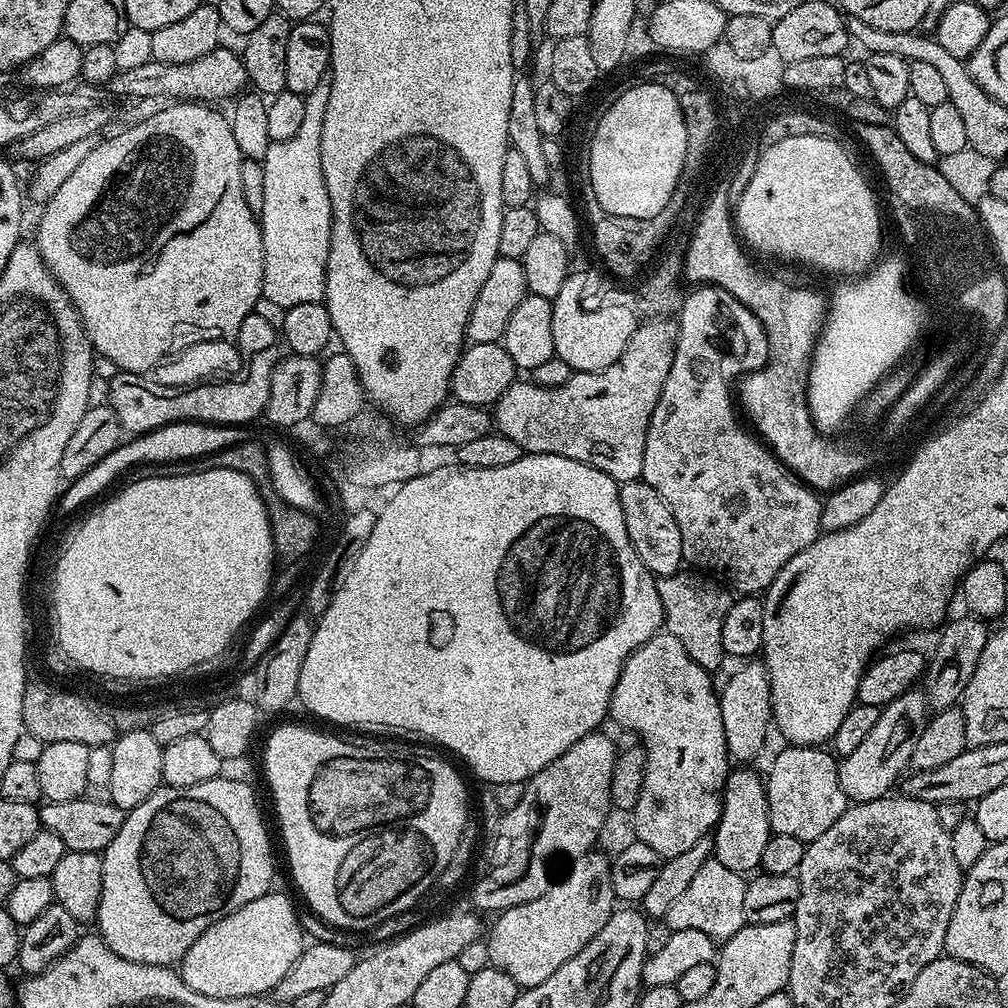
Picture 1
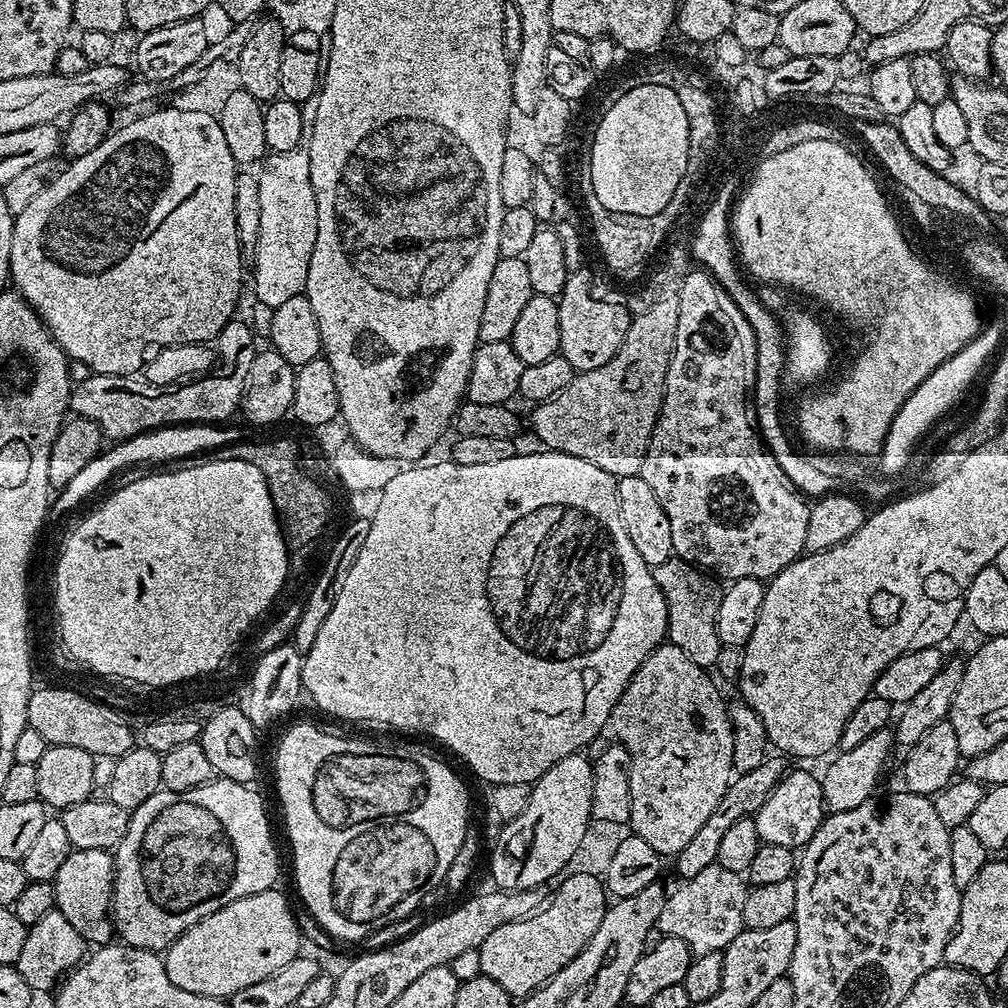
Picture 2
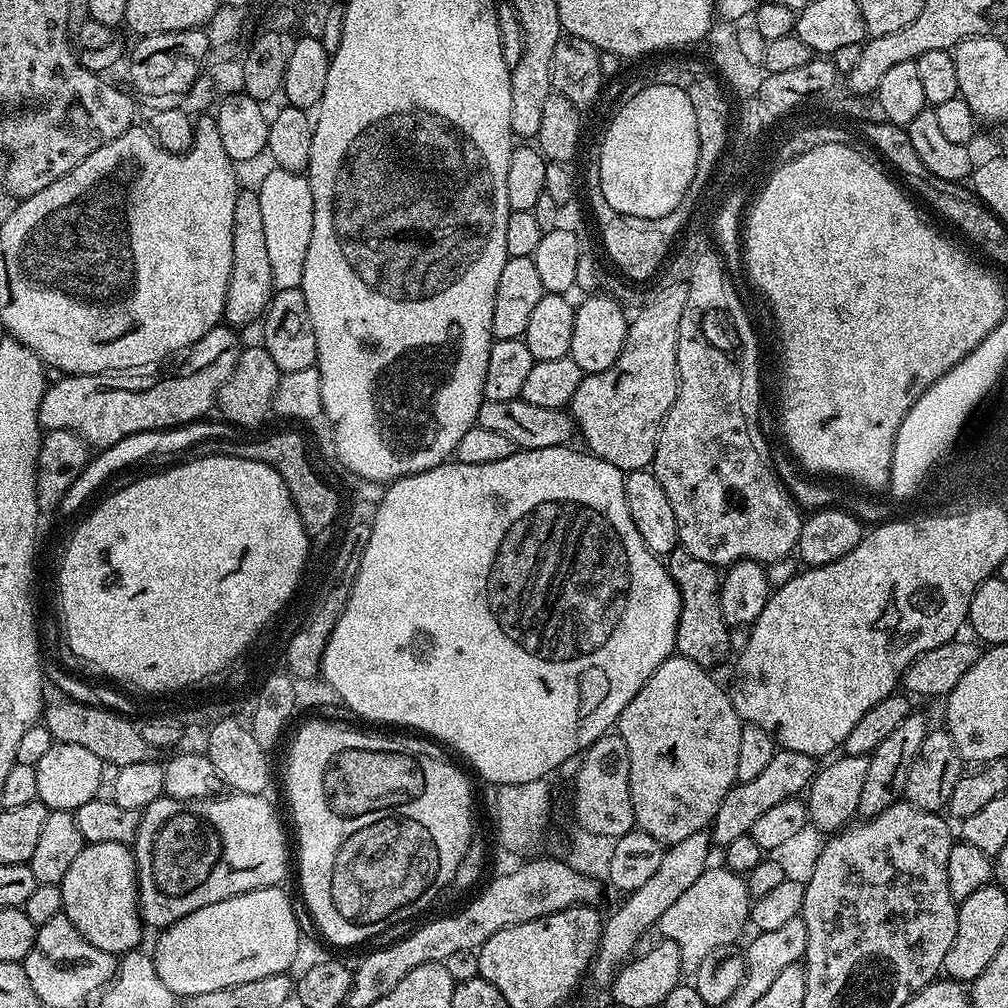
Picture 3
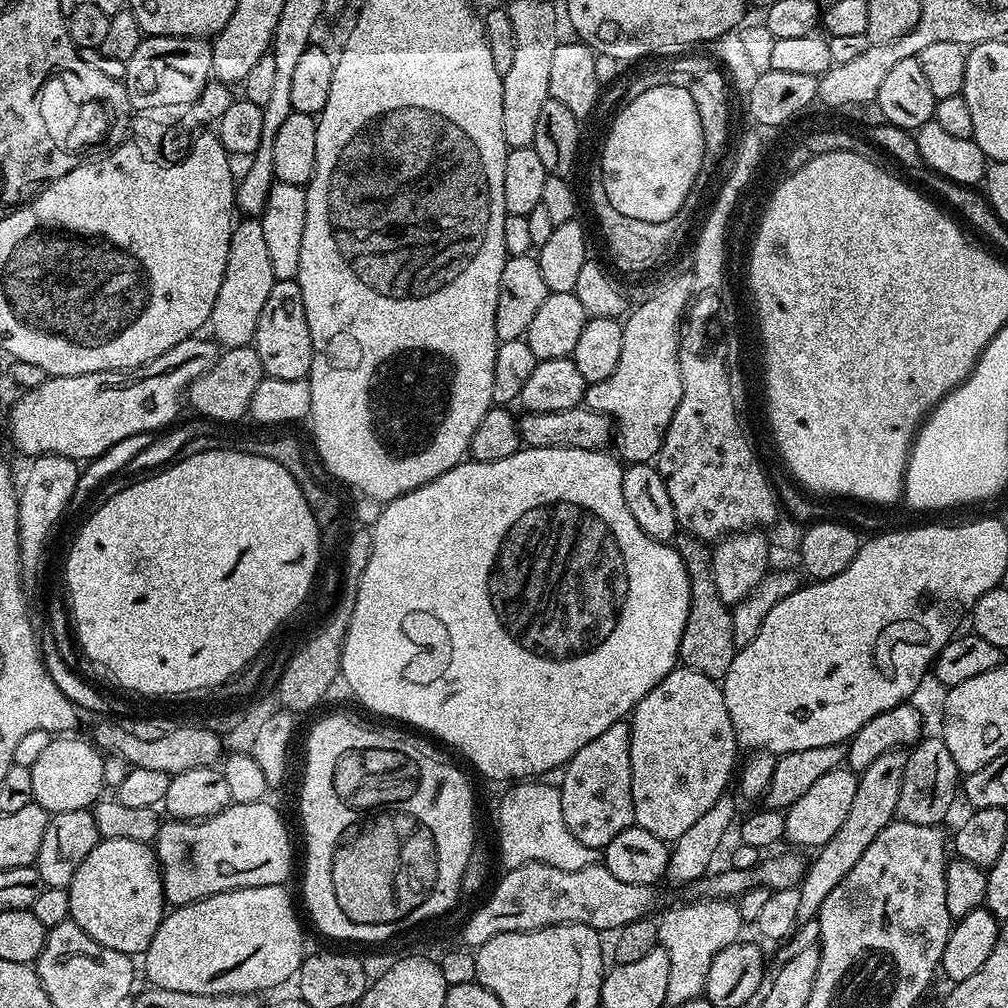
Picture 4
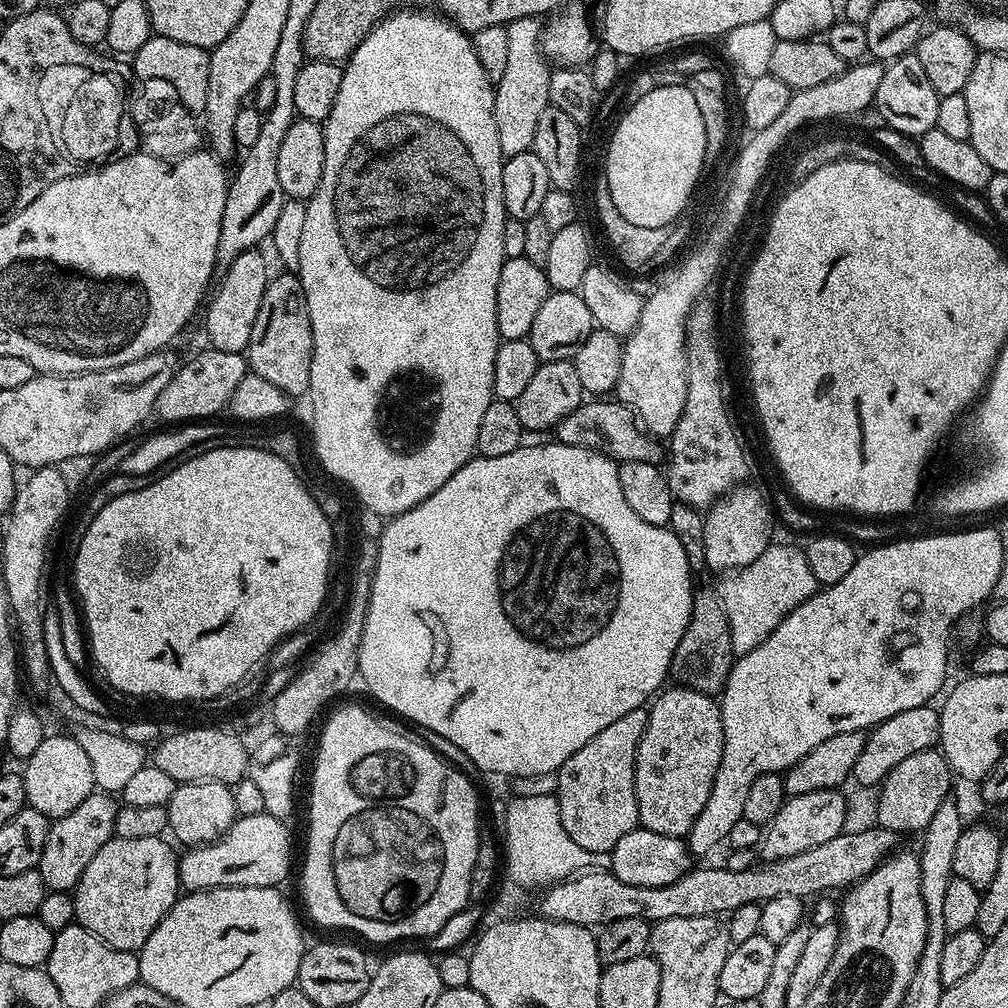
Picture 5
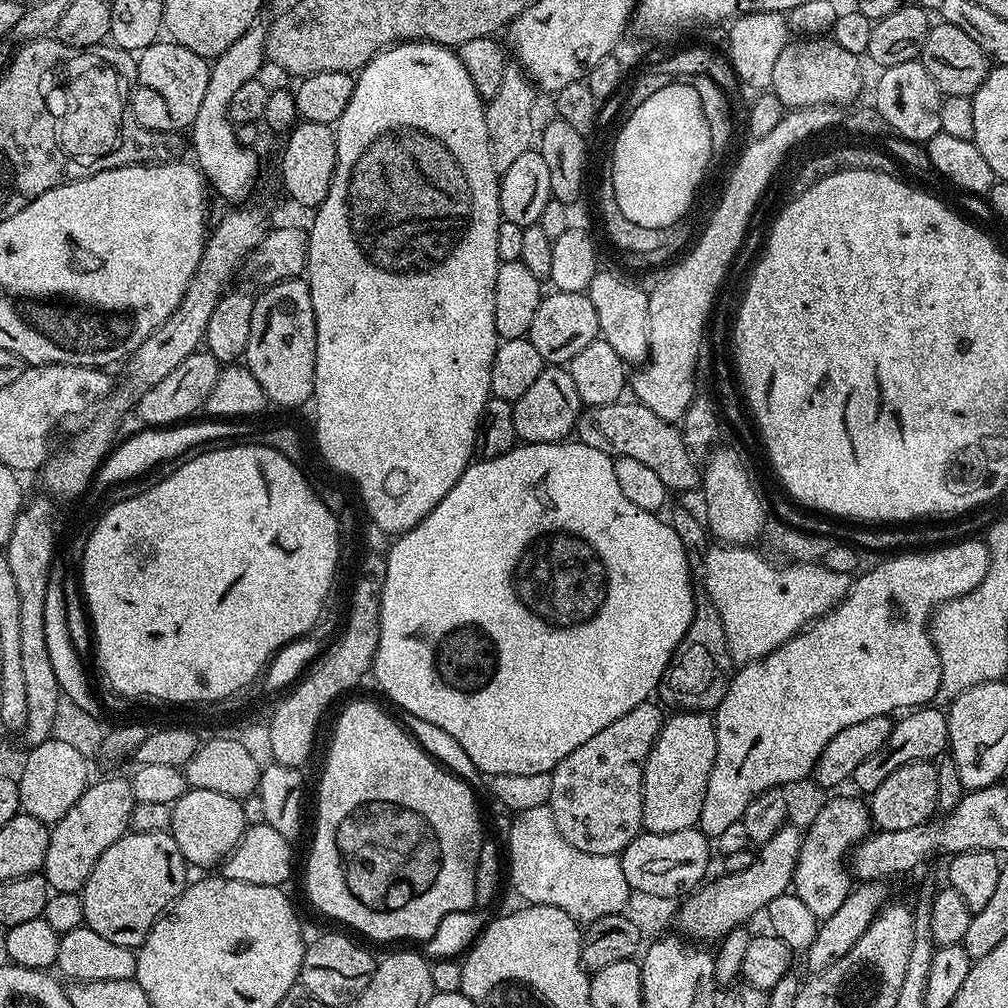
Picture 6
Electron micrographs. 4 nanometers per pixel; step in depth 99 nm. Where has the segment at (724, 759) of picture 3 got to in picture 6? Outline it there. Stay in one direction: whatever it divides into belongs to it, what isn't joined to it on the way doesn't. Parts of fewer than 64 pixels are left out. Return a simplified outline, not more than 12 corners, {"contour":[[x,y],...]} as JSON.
{"contour":[[673,711],[646,758],[645,832],[697,827],[716,726]]}

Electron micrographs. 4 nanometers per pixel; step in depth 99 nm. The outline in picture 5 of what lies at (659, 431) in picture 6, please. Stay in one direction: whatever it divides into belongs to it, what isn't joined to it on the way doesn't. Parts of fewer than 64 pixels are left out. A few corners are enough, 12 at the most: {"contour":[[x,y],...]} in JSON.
{"contour":[[588,398],[554,429],[566,446],[617,462],[662,448],[615,398]]}

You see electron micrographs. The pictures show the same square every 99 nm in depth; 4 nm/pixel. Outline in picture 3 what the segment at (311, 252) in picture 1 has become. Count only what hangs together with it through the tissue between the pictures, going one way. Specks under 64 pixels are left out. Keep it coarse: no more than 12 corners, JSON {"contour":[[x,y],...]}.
{"contour":[[307,175],[258,184],[275,291],[299,288],[314,230]]}

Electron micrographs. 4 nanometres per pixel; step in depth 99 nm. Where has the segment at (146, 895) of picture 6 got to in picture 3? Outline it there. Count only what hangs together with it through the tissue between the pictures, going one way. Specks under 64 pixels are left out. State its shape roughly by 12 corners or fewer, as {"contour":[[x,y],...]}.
{"contour":[[85,844],[63,915],[117,958],[141,947],[133,849]]}

